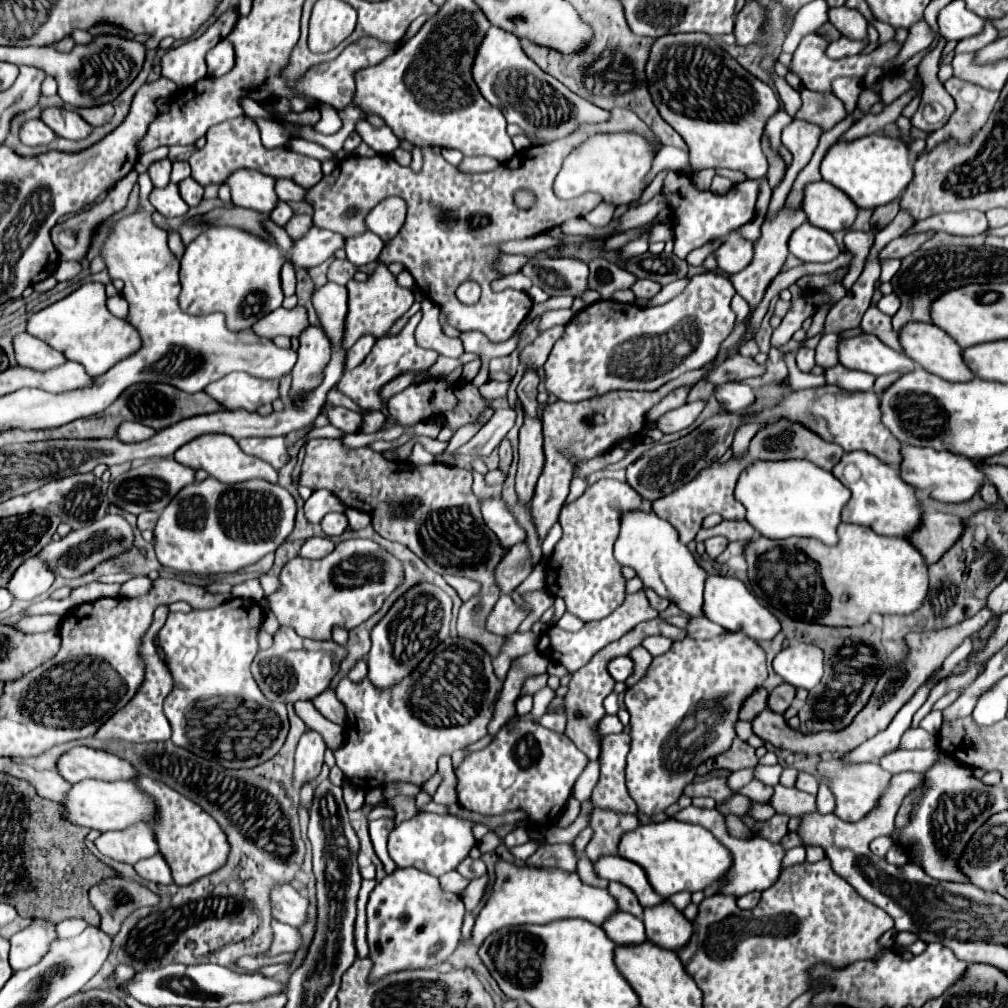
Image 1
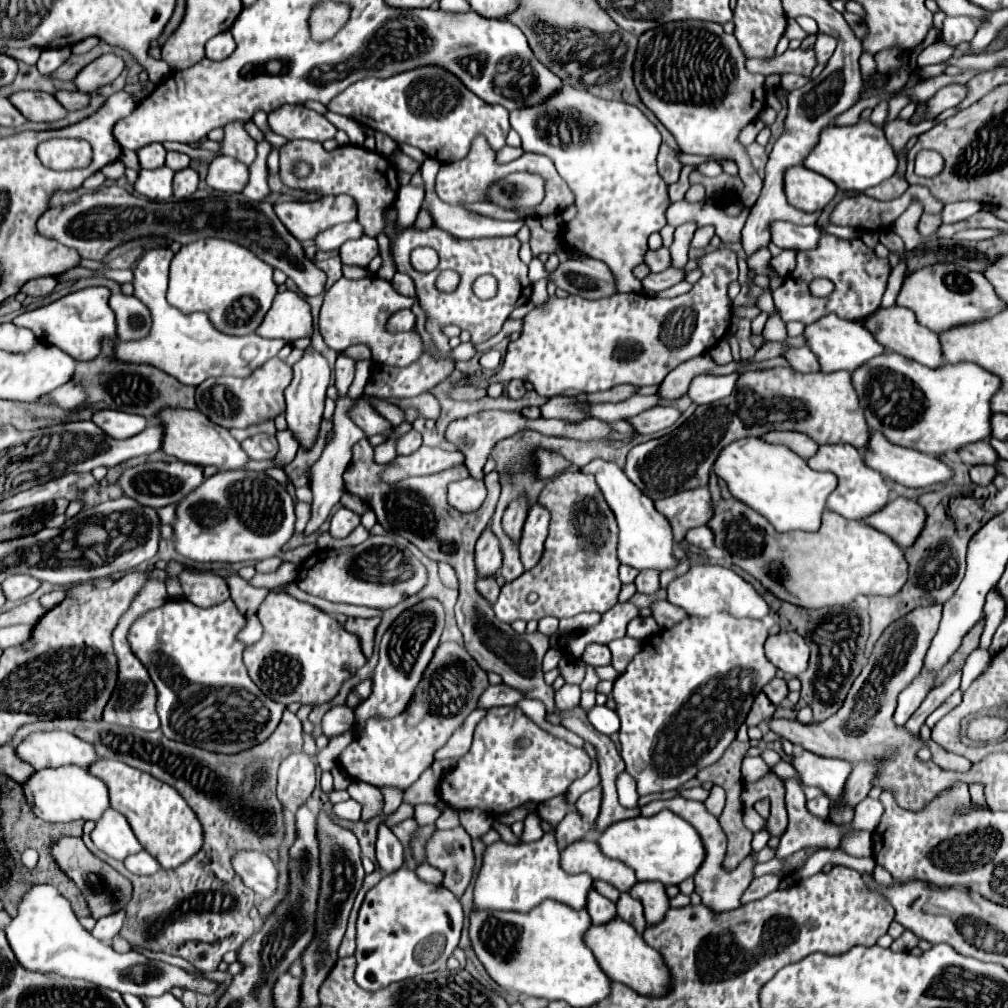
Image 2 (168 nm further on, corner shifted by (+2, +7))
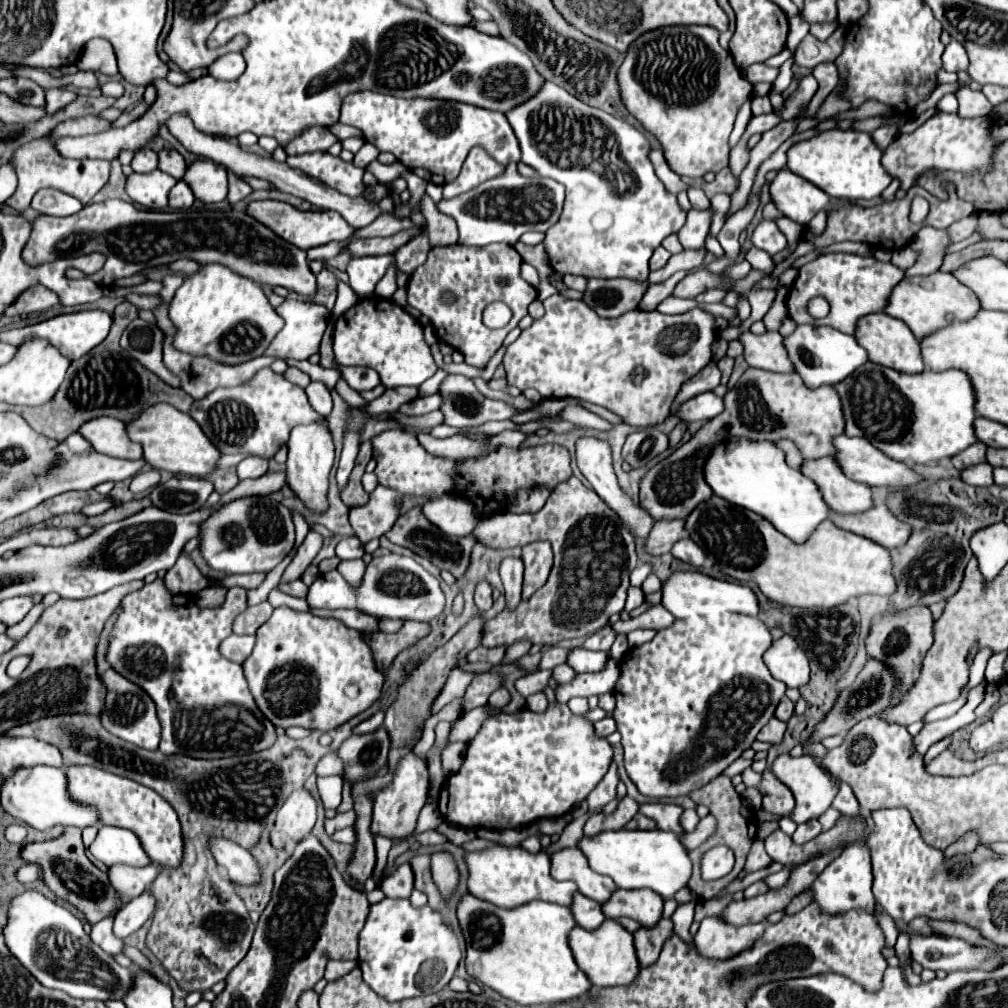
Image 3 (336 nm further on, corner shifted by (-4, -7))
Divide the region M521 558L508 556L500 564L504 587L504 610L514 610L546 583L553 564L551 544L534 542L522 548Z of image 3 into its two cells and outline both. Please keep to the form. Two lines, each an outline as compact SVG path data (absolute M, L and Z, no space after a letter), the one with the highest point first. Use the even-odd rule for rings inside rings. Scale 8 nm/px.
M547 541L534 542L522 548L524 564L521 600L534 595L546 583L553 564L551 544Z
M508 556L500 564L500 577L504 587L506 605L504 610L512 611L521 604L524 564L521 558Z

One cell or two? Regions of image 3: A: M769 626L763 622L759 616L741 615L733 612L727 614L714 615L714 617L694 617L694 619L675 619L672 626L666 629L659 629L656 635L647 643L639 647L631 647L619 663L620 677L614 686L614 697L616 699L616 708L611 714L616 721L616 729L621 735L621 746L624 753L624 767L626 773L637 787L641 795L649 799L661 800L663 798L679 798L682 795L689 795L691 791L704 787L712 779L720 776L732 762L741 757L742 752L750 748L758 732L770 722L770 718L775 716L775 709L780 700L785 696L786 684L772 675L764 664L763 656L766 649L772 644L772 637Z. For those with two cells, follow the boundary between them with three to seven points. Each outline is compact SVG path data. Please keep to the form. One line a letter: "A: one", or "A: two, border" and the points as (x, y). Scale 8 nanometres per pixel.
A: one

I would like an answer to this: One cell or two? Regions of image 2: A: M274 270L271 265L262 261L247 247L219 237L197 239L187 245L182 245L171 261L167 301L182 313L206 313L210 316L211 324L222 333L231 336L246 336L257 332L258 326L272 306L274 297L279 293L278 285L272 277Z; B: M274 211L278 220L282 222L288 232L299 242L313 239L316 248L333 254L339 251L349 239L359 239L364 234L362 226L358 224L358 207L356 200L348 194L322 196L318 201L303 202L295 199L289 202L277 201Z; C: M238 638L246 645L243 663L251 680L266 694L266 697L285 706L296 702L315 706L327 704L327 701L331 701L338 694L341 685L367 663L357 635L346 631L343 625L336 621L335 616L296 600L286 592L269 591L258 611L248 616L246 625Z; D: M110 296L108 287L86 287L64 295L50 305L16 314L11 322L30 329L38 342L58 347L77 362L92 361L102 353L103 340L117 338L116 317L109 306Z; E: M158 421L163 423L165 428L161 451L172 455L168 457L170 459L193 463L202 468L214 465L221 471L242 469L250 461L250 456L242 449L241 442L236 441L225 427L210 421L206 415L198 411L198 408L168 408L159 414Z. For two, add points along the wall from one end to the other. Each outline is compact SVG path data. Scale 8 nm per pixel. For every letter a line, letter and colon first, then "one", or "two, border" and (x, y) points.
A: one
B: two, border (356, 220), (340, 222), (329, 226), (312, 238)
C: two, border (255, 613), (262, 626), (262, 633), (255, 642), (246, 646)
D: one
E: one

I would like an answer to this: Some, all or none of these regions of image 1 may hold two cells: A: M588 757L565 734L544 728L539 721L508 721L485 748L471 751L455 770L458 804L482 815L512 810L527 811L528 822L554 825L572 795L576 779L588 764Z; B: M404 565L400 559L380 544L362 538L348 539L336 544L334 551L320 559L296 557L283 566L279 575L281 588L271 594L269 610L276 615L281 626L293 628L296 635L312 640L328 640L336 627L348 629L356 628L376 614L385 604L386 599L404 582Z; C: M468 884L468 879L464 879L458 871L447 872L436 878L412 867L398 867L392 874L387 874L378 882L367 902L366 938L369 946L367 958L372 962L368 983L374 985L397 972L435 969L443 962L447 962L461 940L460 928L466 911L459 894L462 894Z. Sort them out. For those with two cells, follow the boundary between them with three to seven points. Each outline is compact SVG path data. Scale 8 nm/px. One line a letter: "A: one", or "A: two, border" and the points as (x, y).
A: one
B: one
C: two, border (439, 878), (439, 884), (445, 890), (458, 895)

